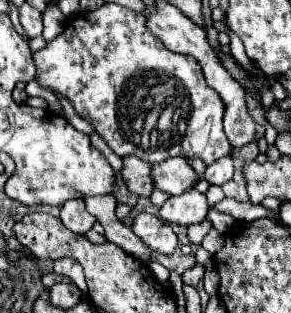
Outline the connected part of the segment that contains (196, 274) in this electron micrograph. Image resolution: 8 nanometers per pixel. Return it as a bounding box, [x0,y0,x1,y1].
[182,264,205,286]

